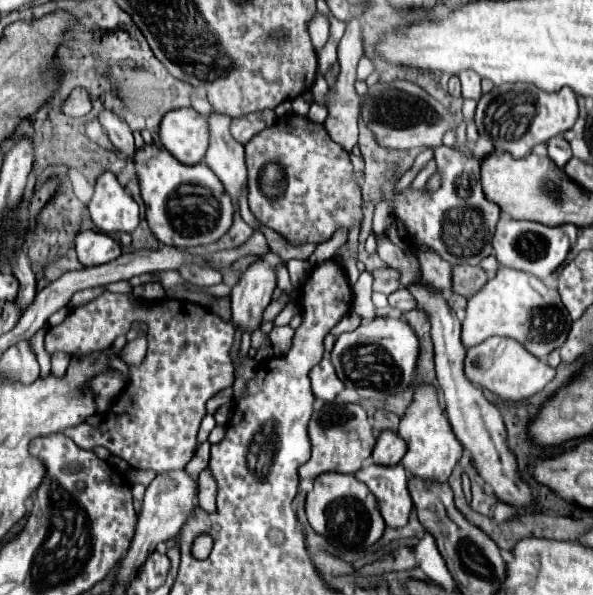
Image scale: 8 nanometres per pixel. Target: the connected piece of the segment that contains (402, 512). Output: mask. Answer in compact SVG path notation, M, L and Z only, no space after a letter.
M367 463L363 469L355 473L355 477L361 483L365 483L369 491L377 497L377 507L389 527L399 529L407 525L413 501L407 491L409 479L401 463L395 467L381 467L375 463Z

